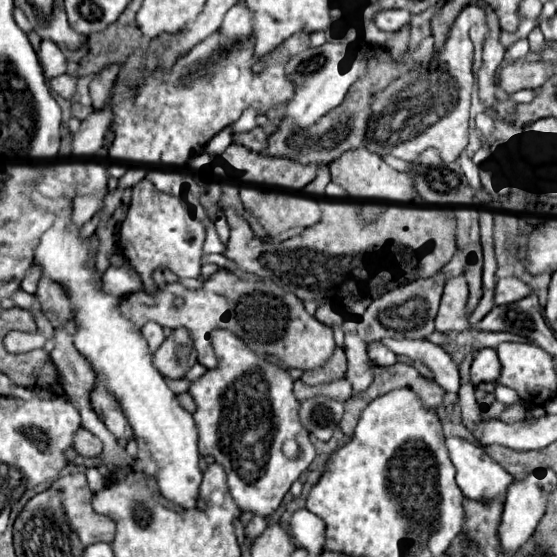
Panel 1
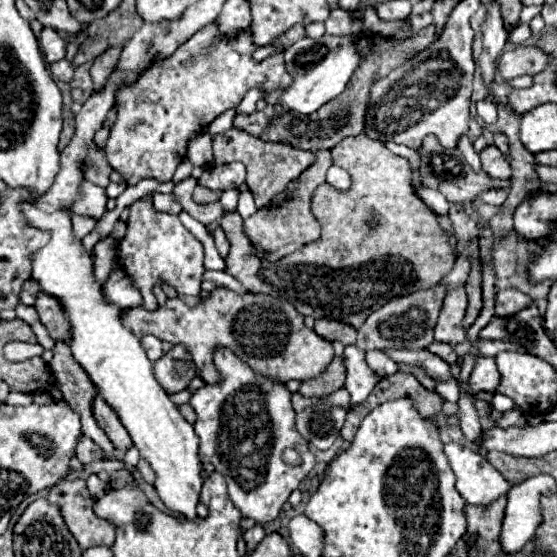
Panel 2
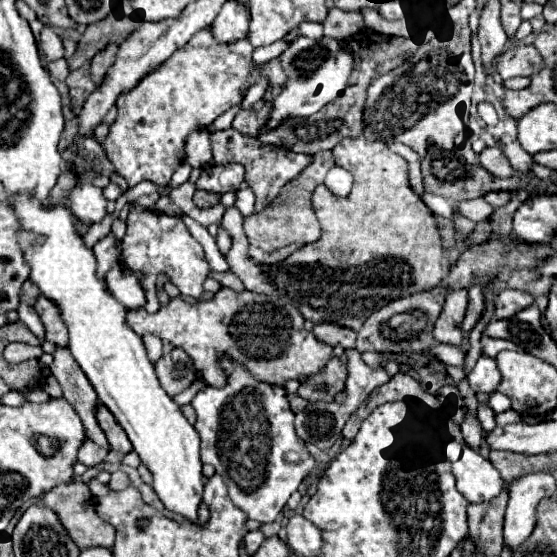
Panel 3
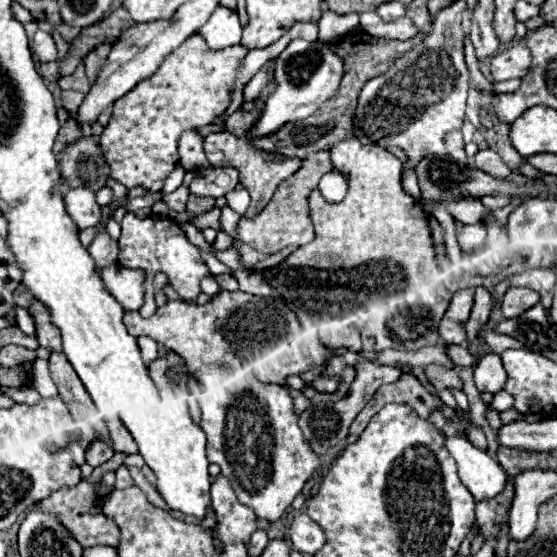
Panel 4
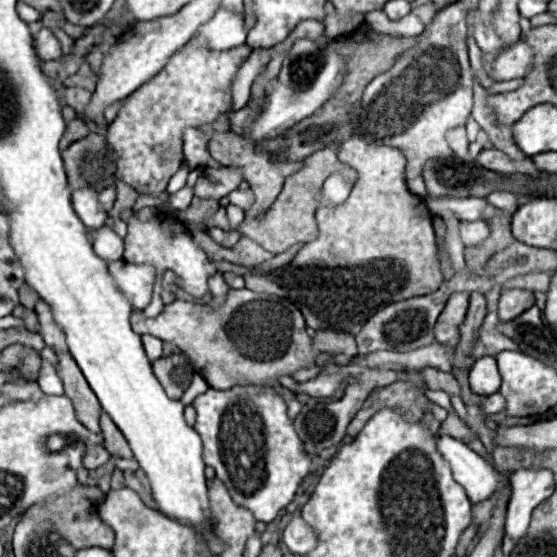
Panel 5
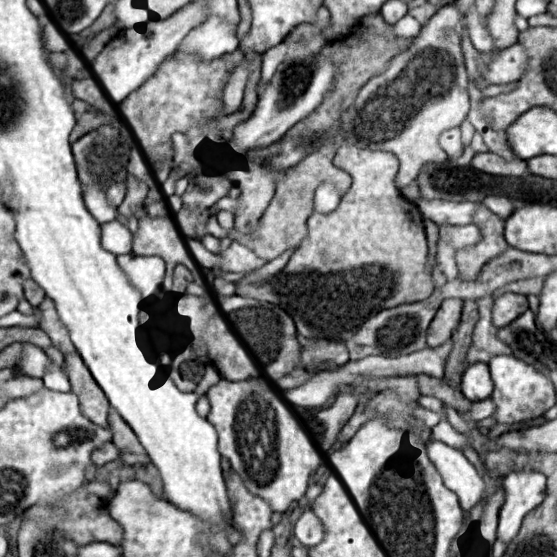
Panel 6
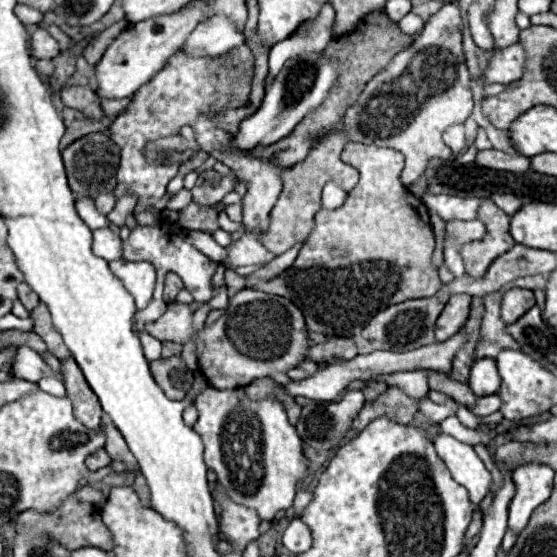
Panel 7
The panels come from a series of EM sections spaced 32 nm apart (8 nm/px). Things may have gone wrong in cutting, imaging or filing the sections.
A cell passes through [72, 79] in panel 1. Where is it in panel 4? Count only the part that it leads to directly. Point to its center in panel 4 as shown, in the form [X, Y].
[49, 71]

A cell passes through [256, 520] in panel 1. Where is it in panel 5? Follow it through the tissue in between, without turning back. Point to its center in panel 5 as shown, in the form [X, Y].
[251, 553]

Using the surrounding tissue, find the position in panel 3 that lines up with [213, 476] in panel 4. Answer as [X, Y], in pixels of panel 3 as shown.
[208, 478]

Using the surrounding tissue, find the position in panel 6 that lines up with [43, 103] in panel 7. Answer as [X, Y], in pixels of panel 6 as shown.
[53, 96]

